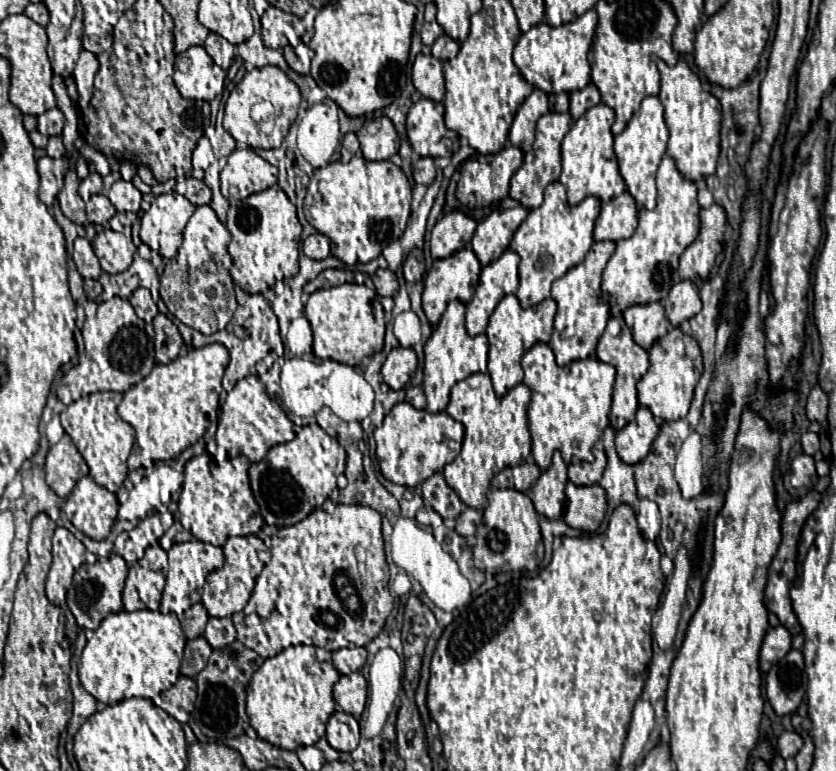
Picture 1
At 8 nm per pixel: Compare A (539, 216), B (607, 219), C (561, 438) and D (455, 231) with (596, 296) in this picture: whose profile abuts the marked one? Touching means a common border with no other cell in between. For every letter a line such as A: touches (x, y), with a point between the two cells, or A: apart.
A: touches (571, 267)
B: touches (606, 239)
C: touches (569, 362)
D: apart

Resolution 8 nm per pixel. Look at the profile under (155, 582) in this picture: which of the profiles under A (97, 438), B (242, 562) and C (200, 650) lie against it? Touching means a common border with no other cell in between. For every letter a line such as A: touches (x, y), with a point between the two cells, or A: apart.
A: apart
B: apart
C: apart

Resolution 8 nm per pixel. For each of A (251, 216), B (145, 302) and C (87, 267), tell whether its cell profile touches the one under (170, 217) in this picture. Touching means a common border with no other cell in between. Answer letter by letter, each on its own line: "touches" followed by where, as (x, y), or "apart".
A: apart
B: apart
C: apart

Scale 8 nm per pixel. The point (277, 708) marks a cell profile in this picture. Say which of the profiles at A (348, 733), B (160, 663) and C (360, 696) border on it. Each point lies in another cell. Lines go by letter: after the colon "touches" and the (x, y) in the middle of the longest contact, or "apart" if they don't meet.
A: touches (327, 722)
B: apart
C: touches (332, 692)

